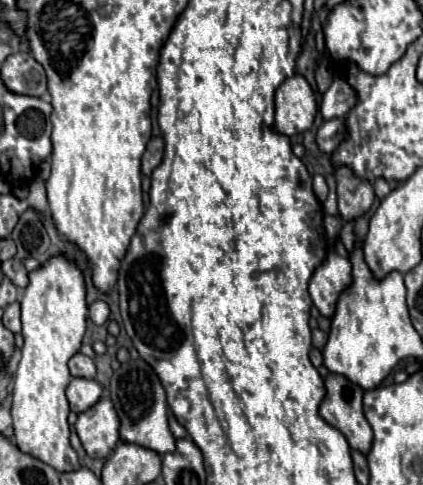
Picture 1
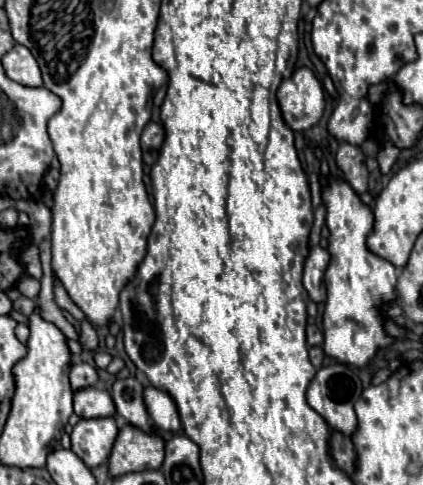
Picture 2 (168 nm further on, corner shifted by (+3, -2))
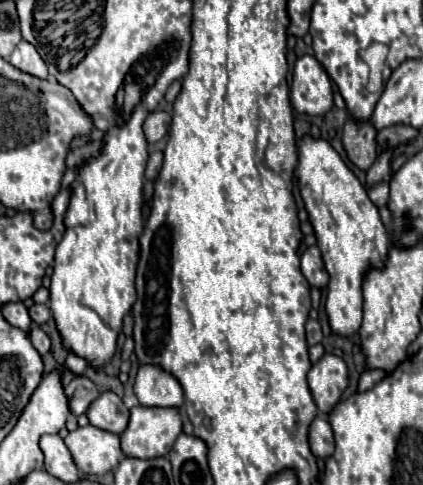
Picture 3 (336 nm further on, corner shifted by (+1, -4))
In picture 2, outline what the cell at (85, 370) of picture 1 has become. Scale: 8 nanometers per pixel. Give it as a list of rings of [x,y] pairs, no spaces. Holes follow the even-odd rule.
[[[77,363],[71,367],[71,389],[79,391],[85,387],[97,385],[97,369],[87,363]]]

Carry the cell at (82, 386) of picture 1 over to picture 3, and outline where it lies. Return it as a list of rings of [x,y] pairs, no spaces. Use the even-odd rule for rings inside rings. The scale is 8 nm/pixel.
[[[105,391],[87,409],[87,419],[91,425],[99,429],[119,435],[127,427],[129,409],[123,405],[123,401],[113,391]]]

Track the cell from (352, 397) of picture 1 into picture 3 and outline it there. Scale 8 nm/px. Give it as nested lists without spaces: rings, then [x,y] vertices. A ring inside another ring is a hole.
[[[323,355],[321,361],[315,363],[307,373],[307,381],[315,405],[323,415],[329,415],[331,407],[339,403],[349,385],[349,369],[343,359],[335,355]]]

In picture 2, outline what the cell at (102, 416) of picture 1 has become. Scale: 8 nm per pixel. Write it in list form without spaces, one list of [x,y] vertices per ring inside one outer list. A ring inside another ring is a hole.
[[[113,417],[81,419],[71,431],[71,449],[87,467],[99,467],[107,463],[117,433]]]

